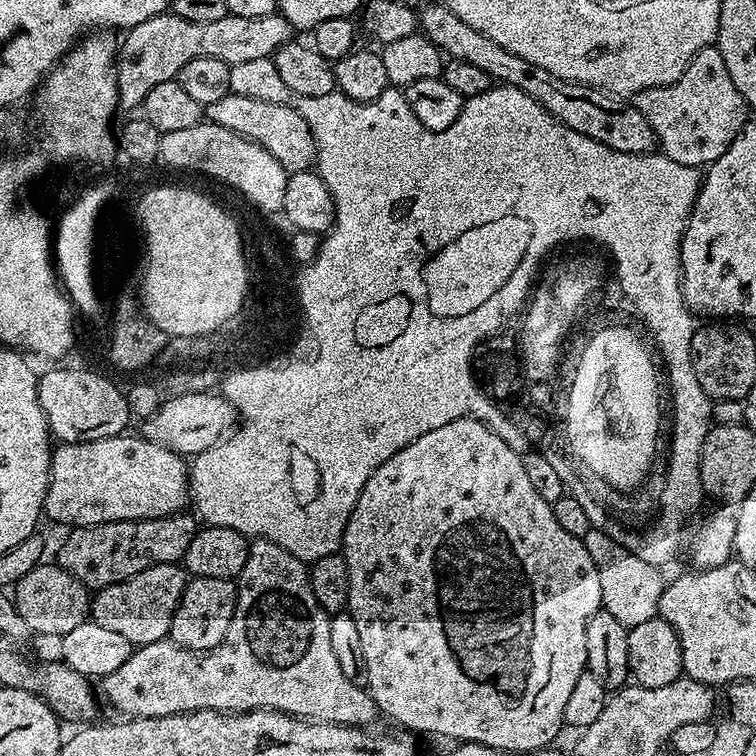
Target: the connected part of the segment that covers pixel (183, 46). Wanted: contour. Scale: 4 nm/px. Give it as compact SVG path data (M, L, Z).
M171 14L146 18L146 22L138 22L138 26L127 29L123 33L124 41L121 39L118 44L116 87L119 107L139 109L154 86L177 79L182 66L193 58L222 58L229 66L254 58L270 58L293 39L292 35L292 25L279 14L262 18L230 14L218 22L186 22L186 18Z

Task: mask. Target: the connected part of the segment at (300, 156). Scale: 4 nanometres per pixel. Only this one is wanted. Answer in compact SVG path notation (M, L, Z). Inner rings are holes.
M229 92L226 98L207 105L206 116L211 123L226 126L226 130L234 130L246 139L258 142L258 146L270 150L270 154L274 154L274 158L278 158L278 162L290 174L309 171L315 165L314 134L306 118L302 118L302 114L298 114L298 110L288 104L270 102L263 96L239 96Z

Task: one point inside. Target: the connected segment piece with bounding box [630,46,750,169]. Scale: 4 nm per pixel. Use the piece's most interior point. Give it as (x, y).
(695, 119)

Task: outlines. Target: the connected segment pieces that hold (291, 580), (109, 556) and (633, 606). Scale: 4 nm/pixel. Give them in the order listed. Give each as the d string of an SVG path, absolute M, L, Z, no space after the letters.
M259 538L253 539L249 543L246 566L242 566L236 584L236 609L232 615L230 626L226 630L226 638L222 638L222 642L218 646L214 646L209 652L195 652L189 648L178 646L171 638L139 645L132 651L130 658L126 658L126 662L122 662L122 666L118 666L118 670L114 670L114 674L105 676L99 681L98 692L103 699L104 696L108 699L110 707L117 708L121 712L121 717L137 720L162 718L163 716L197 712L198 710L253 712L263 708L271 712L285 712L291 716L298 716L302 720L316 720L320 724L339 724L341 726L364 726L360 724L368 724L375 716L378 716L376 703L368 695L367 687L358 685L350 678L346 678L346 674L342 674L342 666L338 666L338 658L334 655L334 645L330 642L330 616L314 594L309 565L303 560L294 558L294 554L290 554L290 550L282 550L282 546Z
M187 511L162 518L115 520L85 528L72 528L69 536L61 542L60 553L54 556L54 560L71 576L78 578L85 588L99 590L114 582L134 578L134 574L142 574L142 570L150 566L180 564L186 550L190 550L190 542L194 542L197 531L197 517Z
M592 529L583 536L587 552L599 567L599 581L602 583L603 611L614 615L625 628L632 628L657 617L661 594L664 593L664 578L655 565L644 562L636 555L611 540L602 531Z

